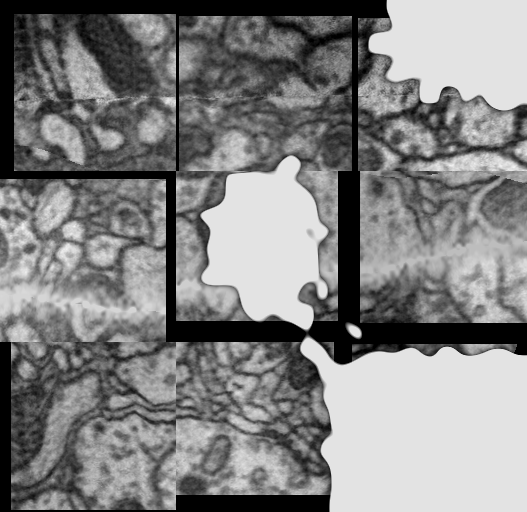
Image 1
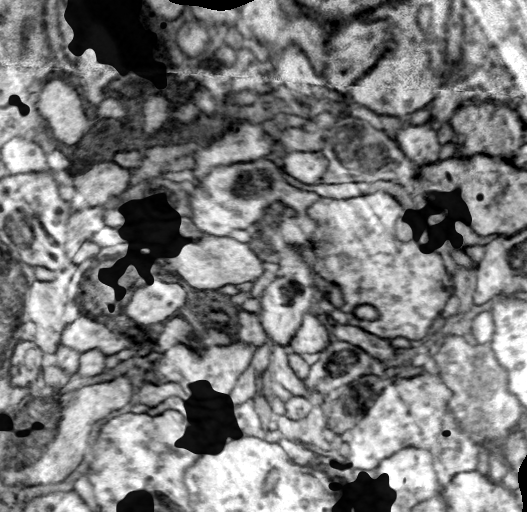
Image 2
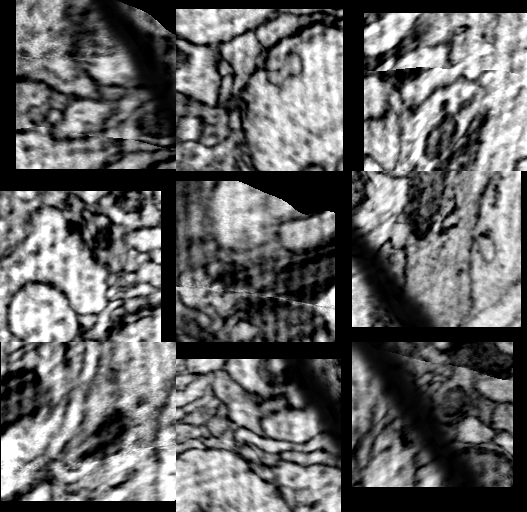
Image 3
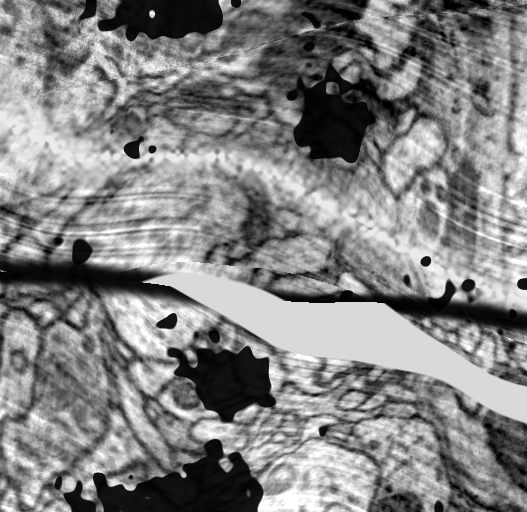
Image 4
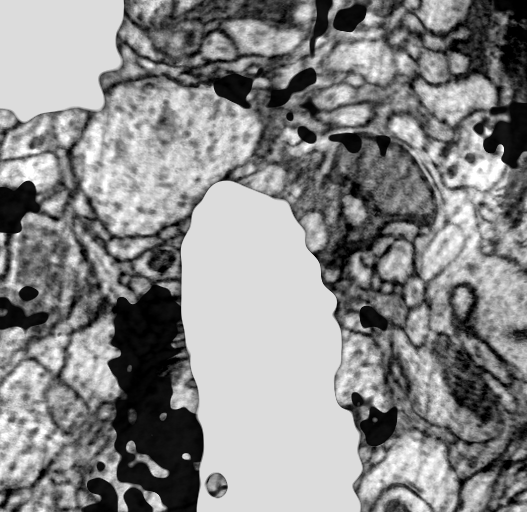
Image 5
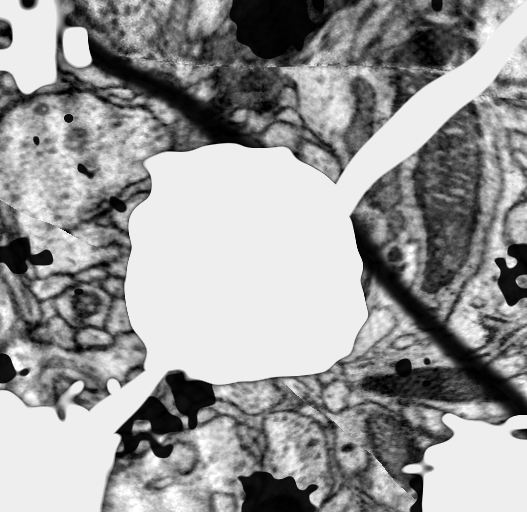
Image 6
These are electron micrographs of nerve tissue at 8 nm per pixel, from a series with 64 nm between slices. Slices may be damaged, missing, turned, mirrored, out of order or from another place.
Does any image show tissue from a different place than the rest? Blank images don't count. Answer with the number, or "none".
none

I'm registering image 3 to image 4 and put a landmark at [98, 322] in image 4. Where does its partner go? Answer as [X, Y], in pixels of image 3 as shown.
[235, 147]

